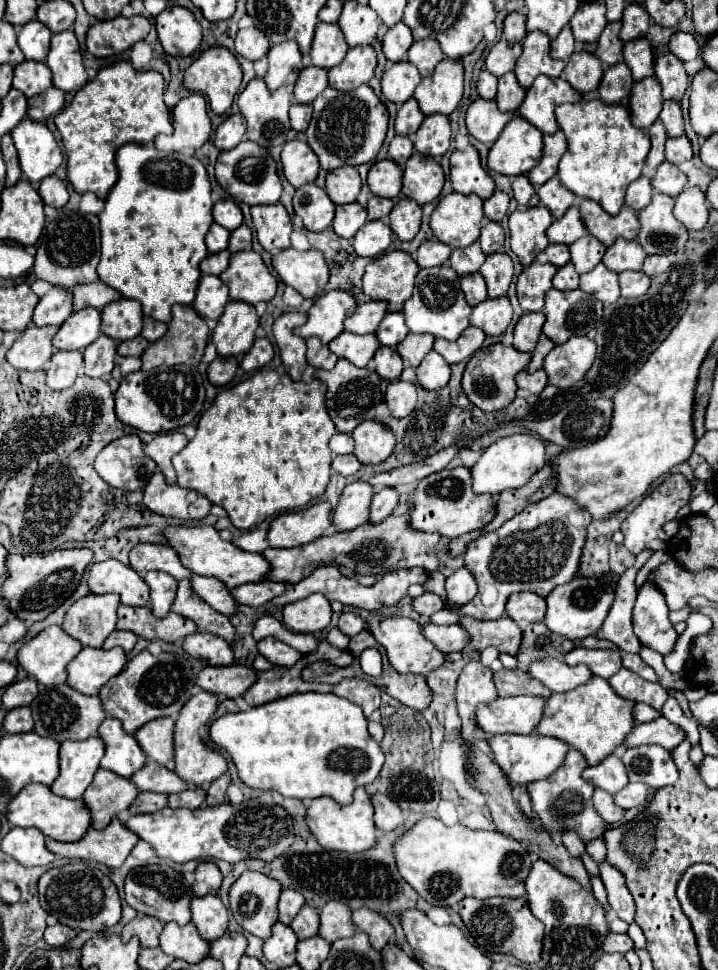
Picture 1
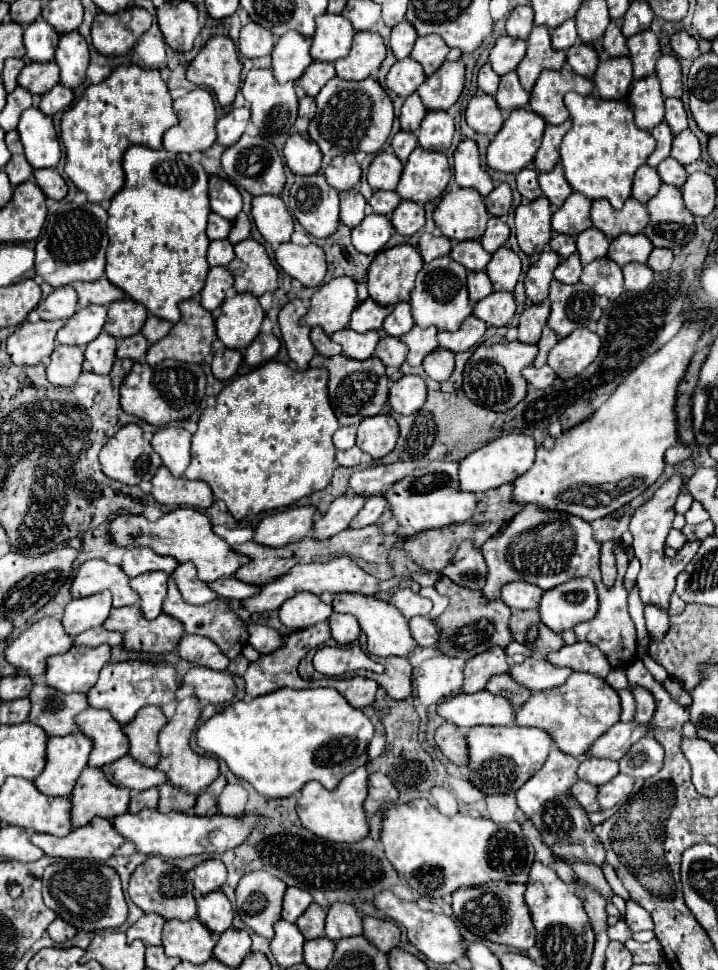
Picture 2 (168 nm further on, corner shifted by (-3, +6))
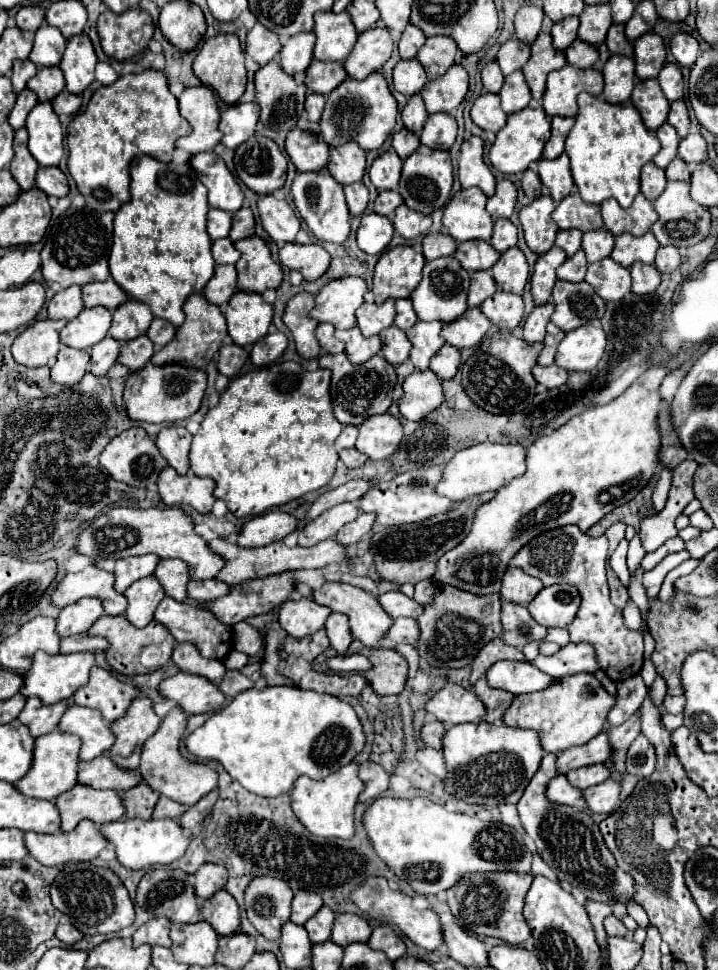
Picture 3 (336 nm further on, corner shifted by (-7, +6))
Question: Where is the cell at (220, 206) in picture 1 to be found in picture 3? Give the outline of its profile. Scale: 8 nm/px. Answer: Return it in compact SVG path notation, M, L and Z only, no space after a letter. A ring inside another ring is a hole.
M197 153L189 163L209 191L209 207L217 207L227 213L241 209L243 191L221 157L215 153Z

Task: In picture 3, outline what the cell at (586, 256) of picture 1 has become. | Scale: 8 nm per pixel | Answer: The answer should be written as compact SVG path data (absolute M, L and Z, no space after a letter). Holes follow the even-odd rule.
M597 229L597 231L587 231L583 235L583 251L587 253L587 261L595 263L599 259L605 259L613 251L615 237L607 229Z

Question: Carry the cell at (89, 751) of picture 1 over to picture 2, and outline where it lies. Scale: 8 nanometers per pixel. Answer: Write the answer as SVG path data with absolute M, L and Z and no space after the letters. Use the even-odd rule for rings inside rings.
M81 731L49 739L47 765L35 779L35 785L45 795L69 797L81 771L87 767L91 755L91 739Z

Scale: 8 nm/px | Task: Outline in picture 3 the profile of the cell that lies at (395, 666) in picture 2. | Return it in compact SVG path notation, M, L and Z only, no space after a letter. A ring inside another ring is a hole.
M353 641L349 653L361 653L371 661L371 669L361 673L377 695L399 695L407 679L407 661L393 649L373 649Z

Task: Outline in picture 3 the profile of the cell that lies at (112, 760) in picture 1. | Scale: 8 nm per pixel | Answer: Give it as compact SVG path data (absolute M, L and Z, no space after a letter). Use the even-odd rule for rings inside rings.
M71 705L63 713L63 719L59 721L59 731L77 735L81 739L79 749L81 761L91 761L97 755L103 755L115 741L109 723L103 721L101 713L79 705Z

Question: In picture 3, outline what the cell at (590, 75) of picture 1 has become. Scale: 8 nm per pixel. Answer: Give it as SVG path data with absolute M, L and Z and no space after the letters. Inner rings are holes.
M575 39L575 43L571 43L571 47L565 49L565 57L567 57L569 65L579 67L579 69L589 69L597 63L599 53L589 43L583 43L581 39Z

